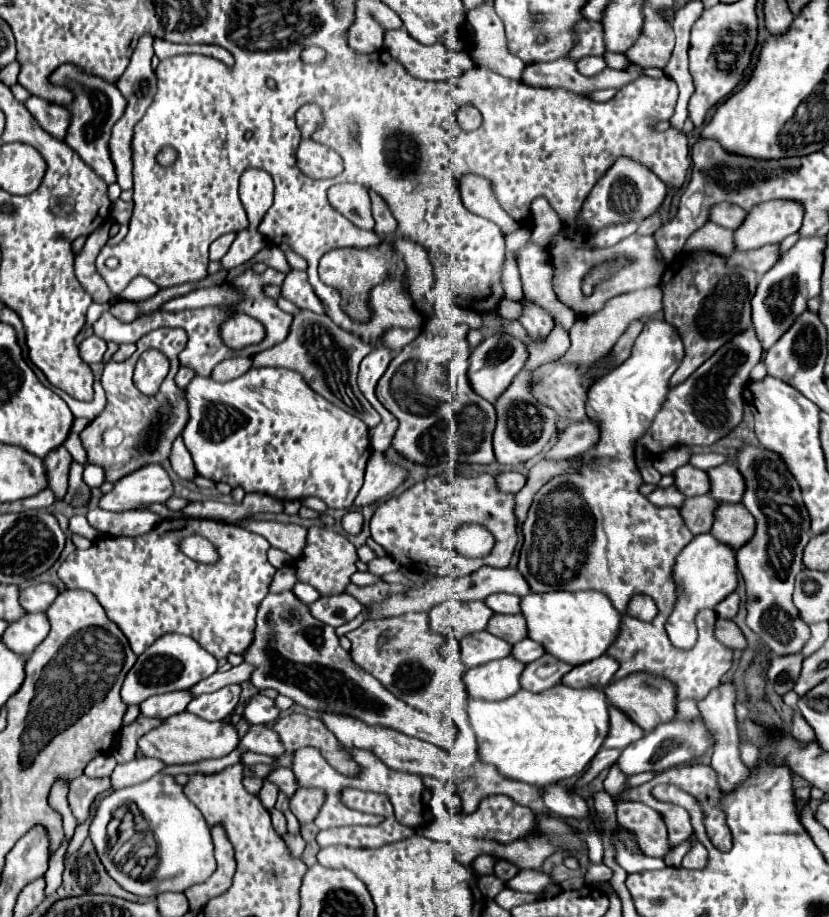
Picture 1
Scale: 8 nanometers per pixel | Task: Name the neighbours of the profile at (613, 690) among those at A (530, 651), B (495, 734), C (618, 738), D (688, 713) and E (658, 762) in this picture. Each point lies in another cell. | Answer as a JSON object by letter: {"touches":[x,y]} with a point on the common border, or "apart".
{"A":"apart","B":{"touches":[606,698]},"C":{"touches":[628,716]},"D":{"touches":[676,709]},"E":{"touches":[661,723]}}

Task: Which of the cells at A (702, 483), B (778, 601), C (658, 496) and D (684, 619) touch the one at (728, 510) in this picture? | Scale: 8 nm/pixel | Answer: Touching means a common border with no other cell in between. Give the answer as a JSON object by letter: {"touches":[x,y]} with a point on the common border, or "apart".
{"A":"apart","B":{"touches":[754,522]},"C":"apart","D":{"touches":[722,541]}}

